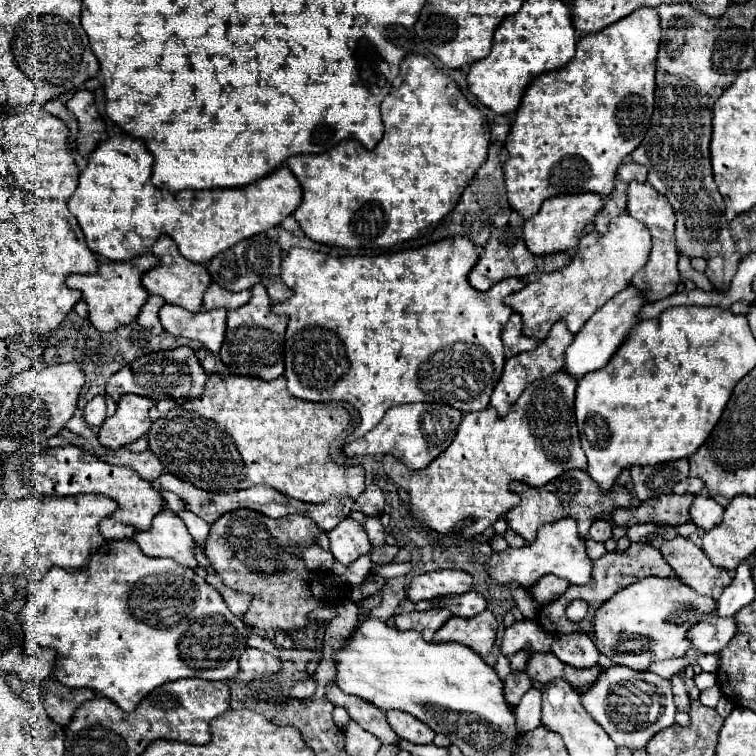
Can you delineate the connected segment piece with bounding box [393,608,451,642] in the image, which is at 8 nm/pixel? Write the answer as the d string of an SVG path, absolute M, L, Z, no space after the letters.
M435 608L425 612L417 612L417 610L401 612L401 614L395 614L393 620L399 630L417 630L429 642L433 634L441 628L441 624L447 622L447 618L451 618L451 612L447 612L447 608Z

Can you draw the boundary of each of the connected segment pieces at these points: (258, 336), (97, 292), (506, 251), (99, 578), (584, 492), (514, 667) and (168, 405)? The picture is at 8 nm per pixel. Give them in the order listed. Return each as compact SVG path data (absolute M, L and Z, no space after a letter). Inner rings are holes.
M263 284L251 288L251 300L227 314L227 334L219 350L221 362L237 376L253 376L261 380L275 380L283 374L283 336L287 328L287 316L271 312L271 300Z
M147 252L143 256L125 260L125 262L101 262L95 274L71 274L67 278L67 286L75 288L83 294L83 300L89 308L89 320L99 332L113 332L129 322L133 322L139 314L139 308L147 302L149 292L141 288L141 276L157 264L157 258Z
M495 228L477 260L473 270L469 272L469 284L477 288L479 292L489 290L493 284L505 280L505 278L525 278L531 272L555 272L565 268L571 262L571 256L567 252L559 254L547 254L547 256L533 256L525 242L523 242L523 232L521 228Z
M119 540L119 542L105 542L89 560L89 566L79 570L79 572L67 572L63 568L51 568L43 578L35 580L29 584L27 588L27 598L25 598L25 606L23 610L17 614L17 620L21 622L23 634L25 634L25 642L23 642L23 654L31 656L37 648L51 648L57 652L57 660L55 660L55 670L53 670L53 678L69 688L91 688L97 694L109 698L111 702L115 702L121 710L131 712L135 710L135 706L157 686L161 686L163 682L171 682L171 680L179 680L179 678L203 678L203 680L229 680L235 676L235 672L239 670L237 664L237 656L239 650L243 650L247 646L247 636L245 636L245 624L233 616L225 604L225 600L221 598L221 594L209 586L201 576L193 574L193 570L185 570L181 568L175 560L171 558L149 558L143 556L143 552L139 550L139 546L133 540Z
M583 470L563 472L561 476L557 476L555 480L551 480L543 488L531 488L527 484L513 482L509 486L509 490L515 492L515 494L519 494L521 504L507 514L507 524L509 524L511 530L515 530L519 536L523 536L527 542L535 540L537 530L543 524L551 524L551 522L557 522L561 518L573 518L579 524L577 526L579 528L579 538L585 540L587 534L589 534L589 528L591 528L591 524L595 520L611 514L617 508L637 508L641 504L641 500L635 496L635 488L633 488L629 470L621 472L621 476L617 480L617 490L613 490L613 492L603 492L591 480L591 476L587 472L583 472Z
M521 651L517 654L514 654L510 658L510 665L512 671L522 671L526 669L527 659L529 659L532 656L532 654Z
M165 398L163 400L159 400L151 410L149 410L149 416L151 416L151 420L157 420L157 418L161 418L176 408L177 404L176 401L172 398Z

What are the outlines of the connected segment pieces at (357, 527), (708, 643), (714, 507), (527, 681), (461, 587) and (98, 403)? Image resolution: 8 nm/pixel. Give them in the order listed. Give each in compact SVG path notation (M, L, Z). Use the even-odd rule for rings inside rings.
M351 518L341 520L339 526L335 530L331 530L327 536L331 542L333 558L337 562L341 562L343 566L349 566L359 556L369 554L369 550L371 550L367 532L363 532L363 526Z
M711 614L705 616L703 622L691 626L691 630L687 632L687 640L701 654L719 654L733 634L735 634L733 618L723 620L721 616Z
M699 494L693 500L689 516L691 516L689 522L693 522L697 528L709 532L723 520L723 508L715 500L711 500L709 496Z
M511 672L503 682L503 696L509 708L517 708L521 696L531 688L531 678L527 672Z
M435 570L413 576L409 588L405 590L405 598L411 602L433 600L437 596L449 594L465 594L471 590L471 574L461 570Z
M95 396L93 400L89 400L87 406L83 408L83 418L91 428L99 428L105 420L105 398Z

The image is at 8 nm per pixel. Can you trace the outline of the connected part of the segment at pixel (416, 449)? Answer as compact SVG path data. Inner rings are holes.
M403 404L389 408L383 420L361 440L363 454L391 454L411 470L429 466L453 442L463 412L445 404Z

